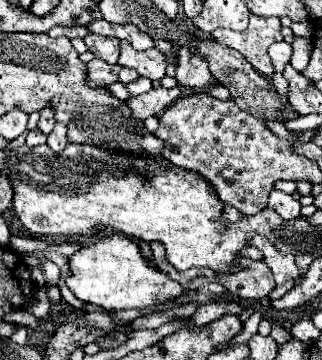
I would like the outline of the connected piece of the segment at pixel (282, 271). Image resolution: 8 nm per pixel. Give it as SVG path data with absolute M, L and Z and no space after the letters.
M253 236L251 238L251 242L249 244L253 244L255 248L259 248L263 254L265 254L265 264L271 268L271 272L273 272L273 278L275 278L275 290L271 292L271 300L277 300L277 298L281 298L281 296L285 296L291 288L293 288L293 284L295 284L295 280L301 276L299 274L299 268L297 268L297 264L295 264L295 256L291 256L291 254L281 254L267 238L263 238L263 236Z

